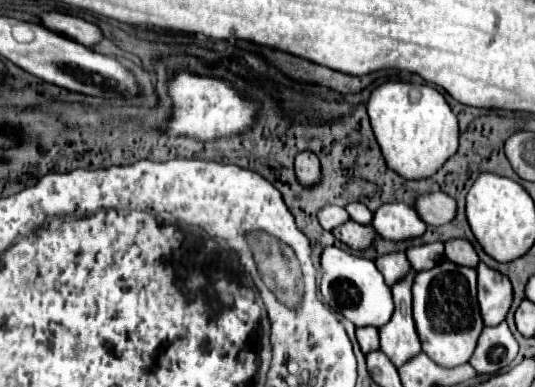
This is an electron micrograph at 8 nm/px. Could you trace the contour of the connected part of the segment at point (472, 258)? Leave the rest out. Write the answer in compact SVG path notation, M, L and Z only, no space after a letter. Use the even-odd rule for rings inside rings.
M449 240L445 244L445 256L449 262L455 262L459 266L477 268L477 264L479 264L477 252L471 246L471 242L467 242L467 240Z

